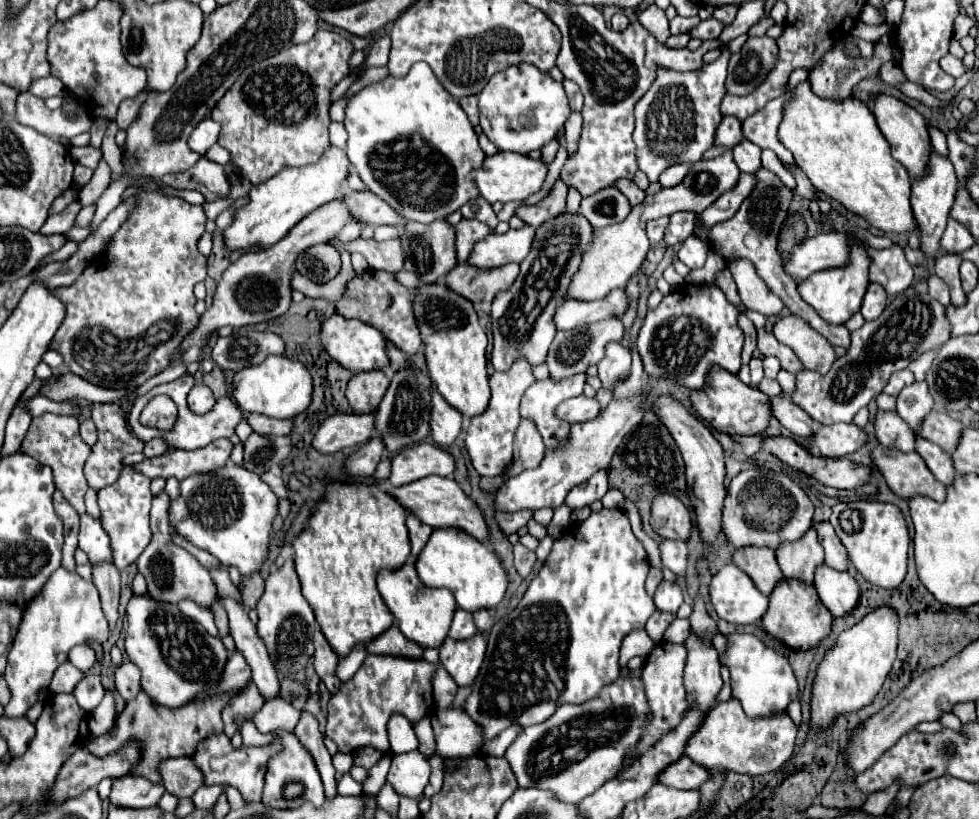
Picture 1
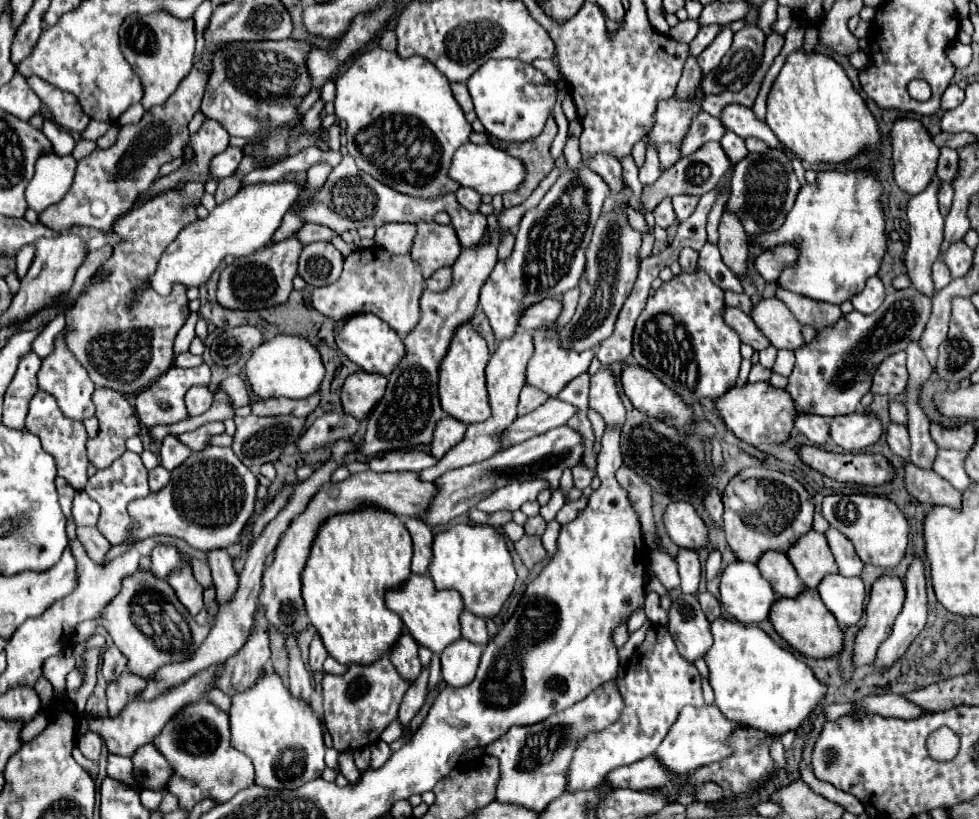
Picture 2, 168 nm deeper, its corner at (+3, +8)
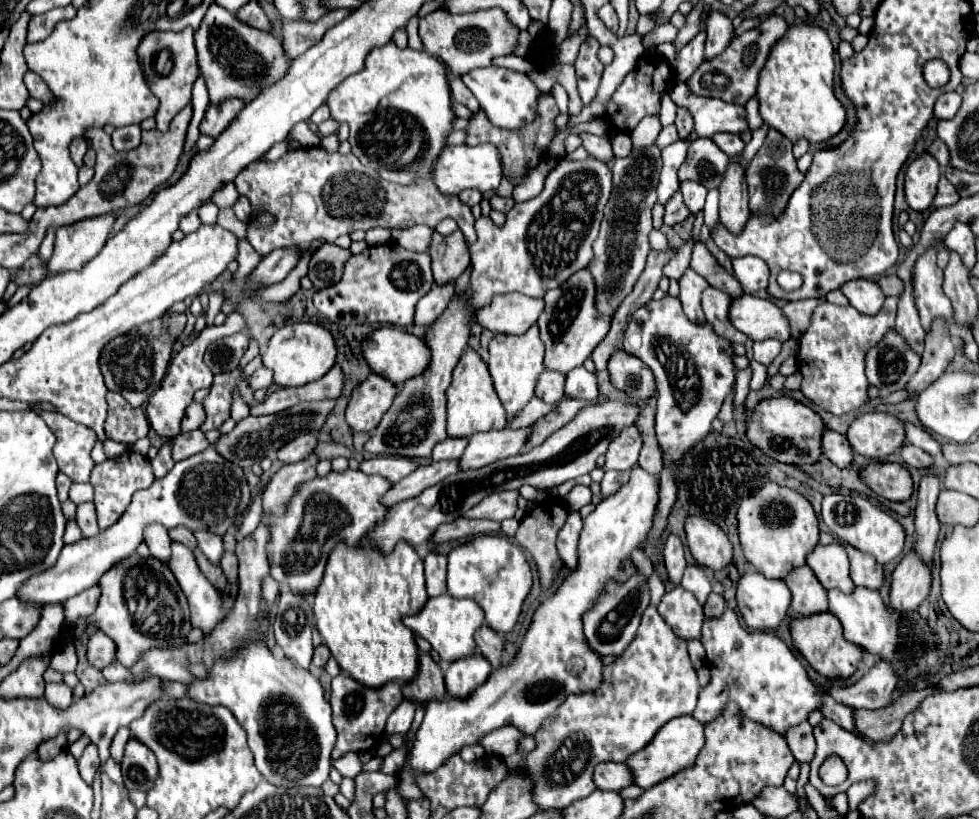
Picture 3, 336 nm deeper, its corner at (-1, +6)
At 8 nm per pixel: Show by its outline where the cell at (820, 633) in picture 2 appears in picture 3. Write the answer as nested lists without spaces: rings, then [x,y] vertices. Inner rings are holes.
[[[818,612],[812,616],[800,616],[792,618],[790,622],[790,634],[794,648],[808,660],[808,664],[826,678],[850,678],[856,672],[856,664],[862,656],[862,648],[856,644],[850,644],[842,636],[842,624],[832,612]]]

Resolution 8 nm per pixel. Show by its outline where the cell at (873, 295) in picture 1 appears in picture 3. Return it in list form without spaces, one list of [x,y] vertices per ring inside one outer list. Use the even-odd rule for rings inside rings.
[[[852,280],[842,286],[842,292],[858,312],[868,316],[876,316],[886,300],[882,288],[874,280]]]

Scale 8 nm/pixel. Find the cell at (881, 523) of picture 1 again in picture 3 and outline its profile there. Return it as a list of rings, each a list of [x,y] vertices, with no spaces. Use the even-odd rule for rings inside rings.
[[[830,494],[822,500],[822,520],[830,528],[832,534],[842,538],[844,542],[852,544],[860,552],[872,554],[878,564],[886,564],[902,554],[906,532],[898,520],[894,520],[888,512],[880,510],[878,506],[870,504],[862,496],[848,496],[848,494]]]

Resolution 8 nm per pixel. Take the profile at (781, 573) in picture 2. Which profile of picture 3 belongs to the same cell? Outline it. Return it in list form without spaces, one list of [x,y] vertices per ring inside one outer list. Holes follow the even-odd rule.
[[[796,566],[782,578],[792,592],[792,610],[800,612],[802,616],[810,616],[816,612],[828,610],[826,590],[820,586],[816,576],[808,566]]]

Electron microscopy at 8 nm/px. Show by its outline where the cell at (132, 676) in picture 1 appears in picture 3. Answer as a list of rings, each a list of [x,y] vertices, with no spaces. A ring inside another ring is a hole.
[[[104,632],[92,634],[88,640],[88,660],[94,668],[104,670],[116,660],[116,644]]]

